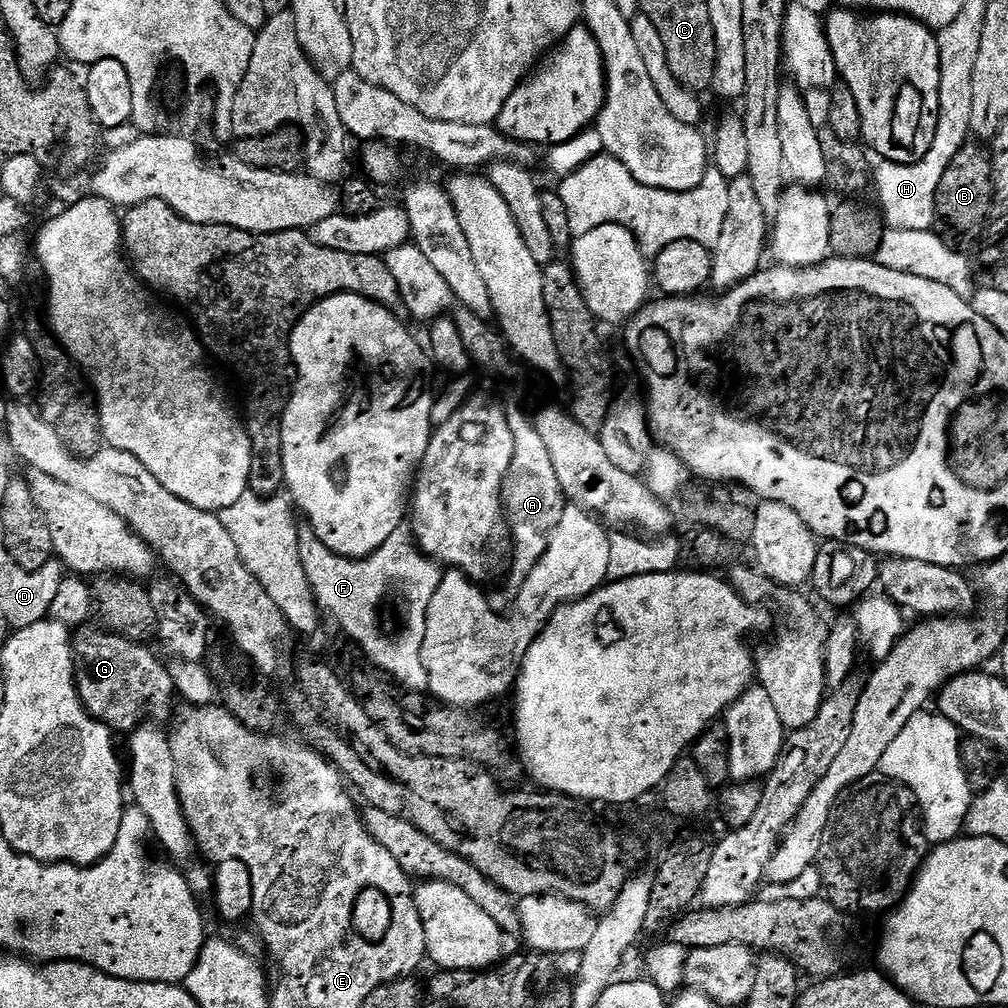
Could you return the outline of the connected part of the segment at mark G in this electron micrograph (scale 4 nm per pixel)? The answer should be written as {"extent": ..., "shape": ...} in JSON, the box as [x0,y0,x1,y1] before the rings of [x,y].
{"extent":[72,626,178,734],"shape":[[[84,626],[79,629],[72,637],[72,661],[74,662],[74,674],[76,675],[76,689],[80,695],[80,701],[84,704],[84,709],[90,713],[92,719],[102,722],[107,728],[111,728],[113,733],[120,734],[120,732],[125,732],[125,734],[131,734],[136,731],[137,728],[141,727],[145,723],[144,715],[147,714],[148,708],[152,711],[153,721],[164,722],[168,715],[172,712],[172,703],[178,700],[178,693],[175,688],[174,679],[172,679],[169,672],[169,665],[167,663],[160,661],[154,653],[151,652],[151,647],[145,646],[143,644],[136,644],[133,640],[128,640],[125,636],[118,636],[114,632],[109,632],[103,627],[97,626],[97,628],[92,628],[93,626]]]}

